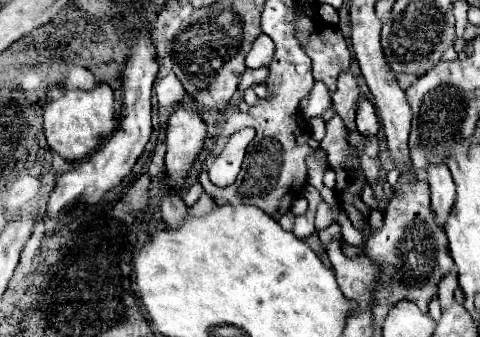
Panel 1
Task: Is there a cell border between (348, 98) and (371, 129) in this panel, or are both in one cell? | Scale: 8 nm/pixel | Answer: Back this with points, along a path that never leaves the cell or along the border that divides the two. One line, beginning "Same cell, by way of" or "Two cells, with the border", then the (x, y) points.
Two cells, with the border (357, 131), (356, 110), (359, 99), (361, 98), (361, 95), (363, 93)

